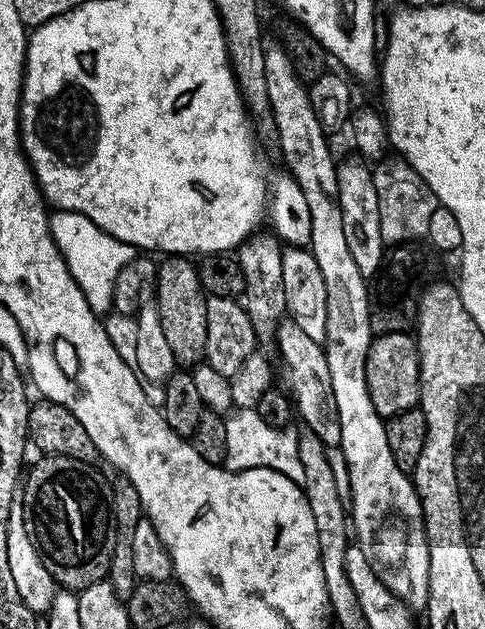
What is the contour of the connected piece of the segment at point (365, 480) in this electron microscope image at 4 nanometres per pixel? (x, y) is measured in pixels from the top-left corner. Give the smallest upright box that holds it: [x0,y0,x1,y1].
[264,37,430,611]

